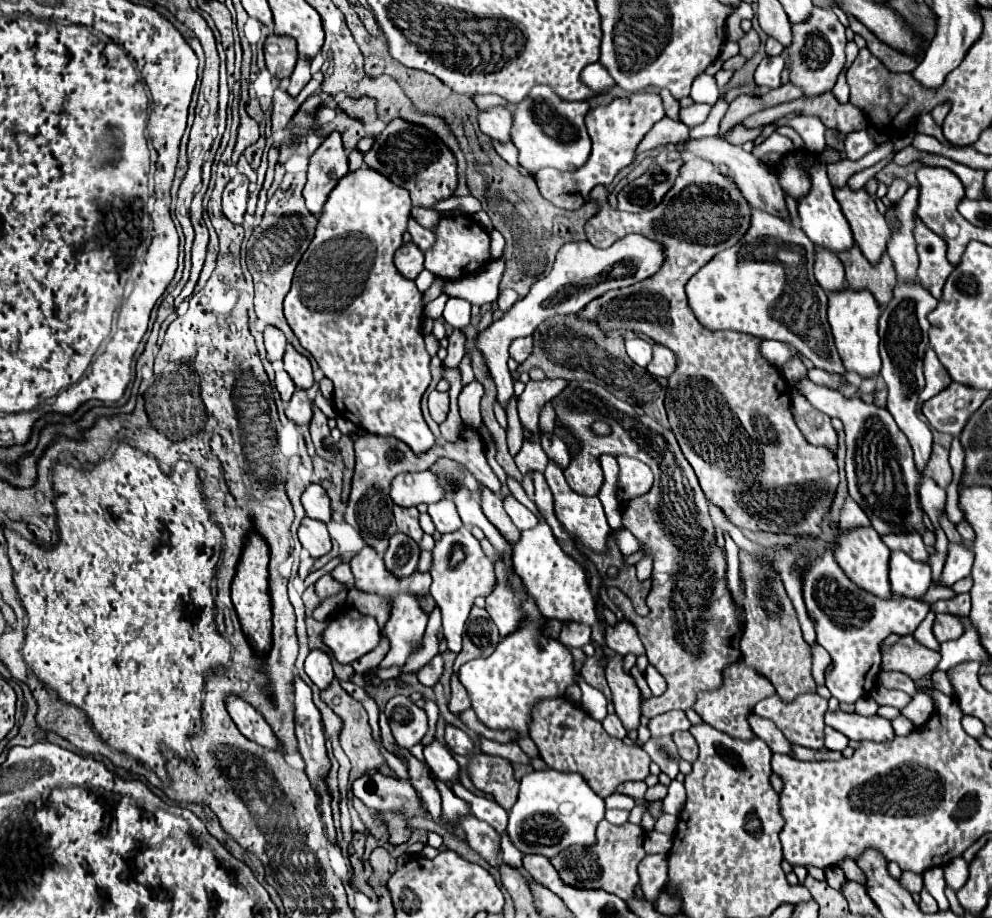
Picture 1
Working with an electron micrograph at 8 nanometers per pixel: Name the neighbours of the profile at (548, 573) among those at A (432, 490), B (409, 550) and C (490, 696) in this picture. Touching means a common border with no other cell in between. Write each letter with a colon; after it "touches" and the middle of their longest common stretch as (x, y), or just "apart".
A: apart
B: apart
C: touches (536, 606)

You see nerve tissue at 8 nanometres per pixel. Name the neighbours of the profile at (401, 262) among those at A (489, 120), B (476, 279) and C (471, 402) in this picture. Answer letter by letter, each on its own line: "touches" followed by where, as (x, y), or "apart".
A: apart
B: apart
C: apart

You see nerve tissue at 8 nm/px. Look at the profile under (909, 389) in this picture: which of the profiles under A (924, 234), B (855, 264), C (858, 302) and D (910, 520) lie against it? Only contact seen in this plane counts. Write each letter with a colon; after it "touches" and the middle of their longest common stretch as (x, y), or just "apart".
A: touches (927, 288)
B: touches (892, 295)
C: touches (879, 341)
D: touches (907, 439)

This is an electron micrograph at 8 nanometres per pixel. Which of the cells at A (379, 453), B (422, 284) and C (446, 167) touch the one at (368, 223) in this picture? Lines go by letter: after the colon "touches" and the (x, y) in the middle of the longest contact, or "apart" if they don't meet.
A: touches (402, 442)
B: touches (417, 288)
C: touches (391, 181)

